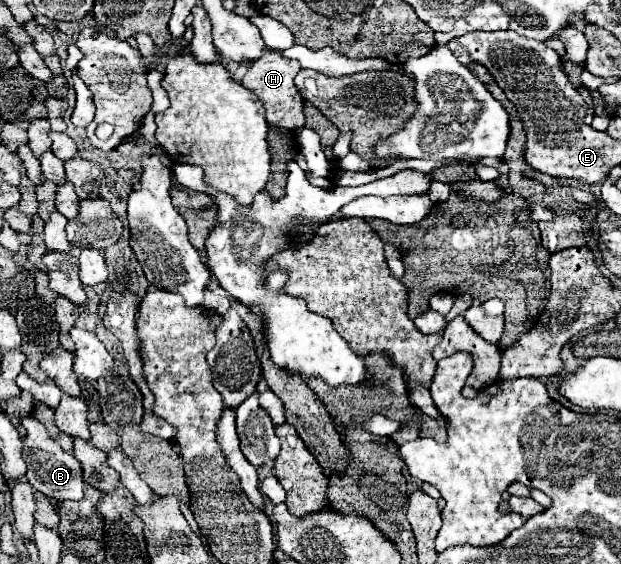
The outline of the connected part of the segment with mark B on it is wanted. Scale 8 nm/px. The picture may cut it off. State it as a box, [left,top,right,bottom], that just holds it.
[22,418,84,502]

